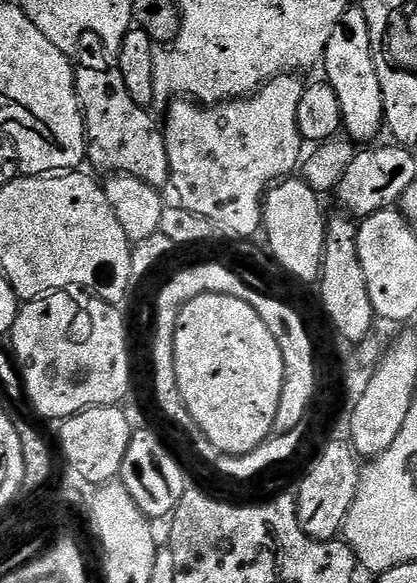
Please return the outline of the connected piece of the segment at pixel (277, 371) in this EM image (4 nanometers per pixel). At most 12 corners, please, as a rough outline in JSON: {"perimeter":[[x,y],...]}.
{"perimeter":[[200,294],[178,315],[184,406],[223,457],[270,439],[286,367],[260,314]]}

